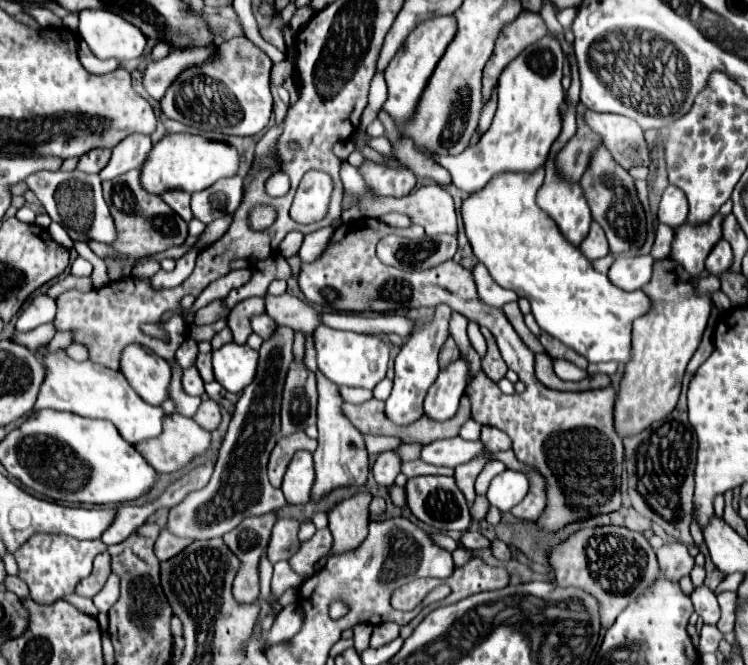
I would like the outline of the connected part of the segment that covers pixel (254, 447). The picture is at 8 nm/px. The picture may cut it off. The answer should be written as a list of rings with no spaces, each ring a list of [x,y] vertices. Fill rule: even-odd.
[[[276,327],[276,331],[266,339],[260,347],[260,361],[254,381],[244,389],[240,395],[228,433],[220,447],[220,457],[214,467],[210,483],[190,493],[180,505],[170,509],[168,529],[180,537],[190,539],[212,539],[222,537],[232,531],[242,519],[250,515],[264,515],[282,505],[286,499],[280,489],[274,489],[266,477],[268,457],[278,441],[280,431],[280,403],[282,403],[282,389],[288,367],[292,363],[292,343],[294,343],[294,329],[290,327]]]

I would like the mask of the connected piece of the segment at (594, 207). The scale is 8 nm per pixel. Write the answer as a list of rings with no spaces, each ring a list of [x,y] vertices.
[[[600,147],[590,161],[588,171],[582,175],[580,179],[586,201],[590,205],[592,211],[592,219],[604,229],[606,239],[610,243],[610,251],[614,255],[618,253],[626,253],[626,251],[636,251],[646,243],[646,235],[648,235],[648,219],[644,213],[644,207],[638,199],[636,187],[634,187],[634,179],[632,175],[618,167],[618,163],[612,159],[612,155]]]

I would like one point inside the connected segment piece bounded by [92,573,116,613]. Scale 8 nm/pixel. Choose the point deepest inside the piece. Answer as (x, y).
(106, 598)

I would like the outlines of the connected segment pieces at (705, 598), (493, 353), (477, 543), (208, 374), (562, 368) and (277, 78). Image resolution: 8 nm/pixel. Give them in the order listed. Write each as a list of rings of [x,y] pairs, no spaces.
[[[708,585],[694,587],[690,599],[694,603],[696,613],[702,617],[704,623],[708,623],[708,625],[716,625],[718,623],[718,619],[720,619],[720,607],[718,607],[714,591]]]
[[[482,327],[482,335],[484,335],[486,345],[488,345],[486,355],[484,355],[484,359],[482,359],[482,371],[484,371],[492,381],[498,383],[498,381],[506,375],[508,367],[506,367],[506,363],[504,363],[500,351],[498,351],[498,345],[496,345],[492,333],[490,333],[486,327]]]
[[[466,531],[466,533],[462,533],[462,537],[460,537],[460,545],[466,547],[468,551],[484,549],[484,547],[488,547],[488,539],[486,539],[482,533],[478,533],[478,531]]]
[[[200,353],[198,359],[196,359],[196,367],[198,367],[200,377],[204,381],[214,381],[214,375],[212,375],[212,353]]]
[[[556,359],[554,361],[554,371],[564,381],[582,381],[586,377],[586,371],[584,369],[576,369],[574,363],[564,361],[564,359]]]
[[[284,59],[284,61],[280,61],[280,63],[276,63],[276,65],[272,67],[270,83],[272,83],[274,87],[280,87],[280,85],[284,85],[284,81],[286,81],[288,77],[292,77],[292,73],[294,73],[294,65],[292,65],[288,59]]]

